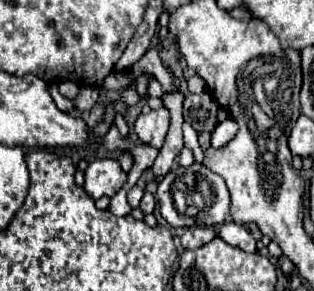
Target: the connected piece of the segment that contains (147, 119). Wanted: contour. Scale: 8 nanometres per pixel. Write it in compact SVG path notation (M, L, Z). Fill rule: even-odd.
M166 107L140 115L134 125L140 141L150 147L156 147L156 149L160 149L164 145L168 127L170 127L170 111Z

